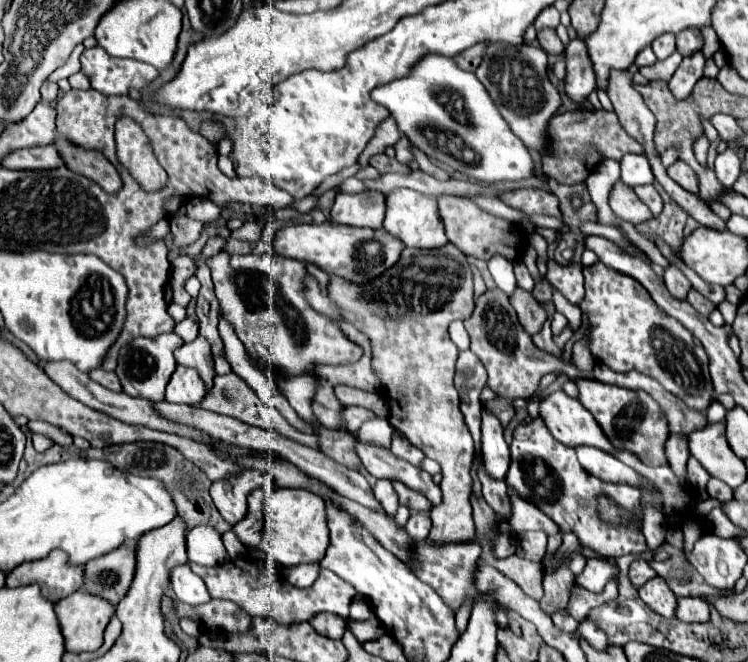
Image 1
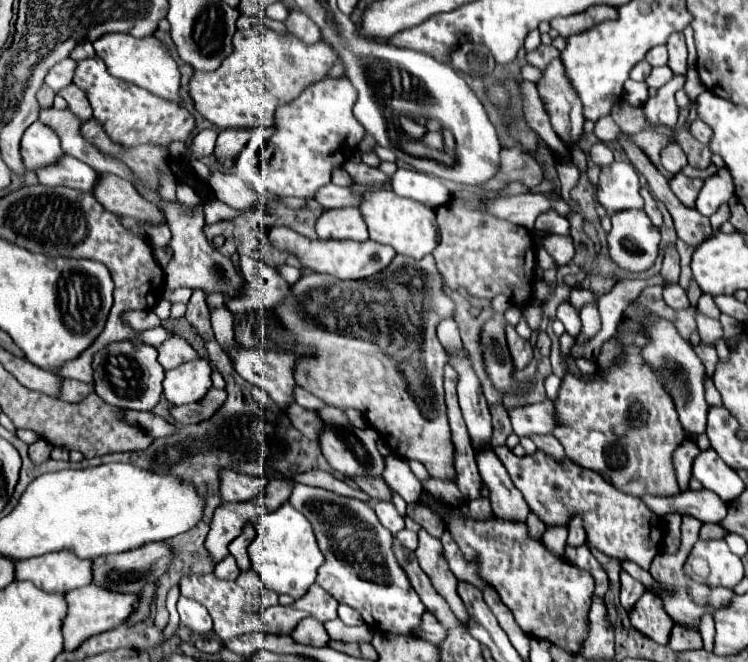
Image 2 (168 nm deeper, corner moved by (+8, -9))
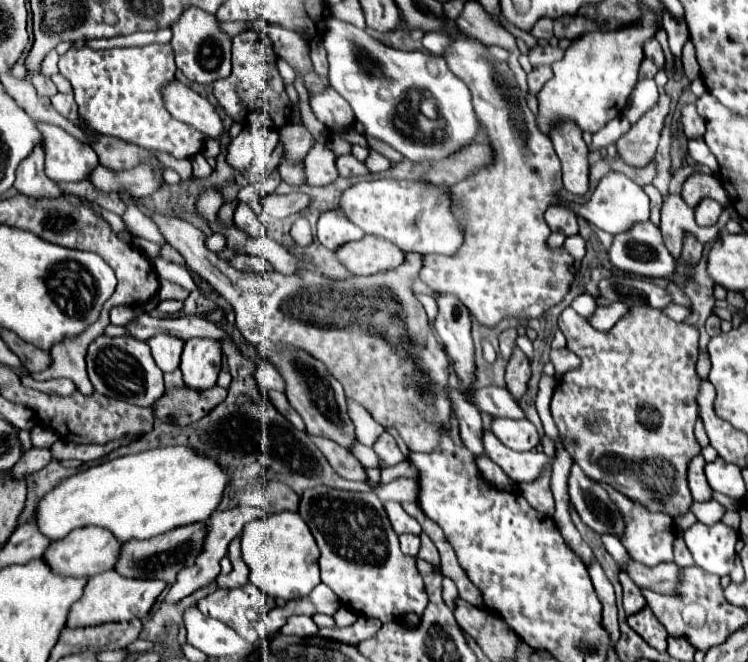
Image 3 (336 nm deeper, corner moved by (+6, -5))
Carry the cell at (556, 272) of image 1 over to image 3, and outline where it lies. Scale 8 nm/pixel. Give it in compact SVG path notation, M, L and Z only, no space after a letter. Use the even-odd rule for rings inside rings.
M639 305L629 307L629 313L607 333L595 331L585 317L567 307L559 315L559 329L567 337L567 347L581 357L581 367L561 377L551 399L551 415L567 453L583 467L587 477L613 485L647 509L663 511L671 517L687 513L693 501L687 487L687 463L701 451L693 435L693 425L698 418L696 397L701 383L696 372L697 329L693 325L675 323L663 309Z

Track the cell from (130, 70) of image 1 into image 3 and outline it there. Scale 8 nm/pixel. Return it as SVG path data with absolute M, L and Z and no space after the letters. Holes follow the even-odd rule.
M169 43L113 47L103 51L89 47L69 49L59 61L59 71L73 85L73 95L81 117L101 135L121 137L145 149L165 151L177 159L189 159L201 151L205 135L171 117L161 99L161 87L175 77L173 49Z

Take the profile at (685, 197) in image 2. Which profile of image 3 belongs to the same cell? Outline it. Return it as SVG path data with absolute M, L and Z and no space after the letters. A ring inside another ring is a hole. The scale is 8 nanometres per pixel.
M693 173L691 177L685 179L681 197L689 207L695 207L705 197L717 199L721 205L729 201L727 191L723 191L723 185L719 183L719 179L715 179L713 175L703 175L703 173Z

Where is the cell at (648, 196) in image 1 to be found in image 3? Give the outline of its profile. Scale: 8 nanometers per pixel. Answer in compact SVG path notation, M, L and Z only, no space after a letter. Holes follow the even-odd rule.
M645 185L643 187L645 189L645 193L649 195L649 199L651 199L651 221L655 223L655 225L659 225L659 211L661 211L661 205L663 205L663 197L661 197L661 193L653 187L653 185Z

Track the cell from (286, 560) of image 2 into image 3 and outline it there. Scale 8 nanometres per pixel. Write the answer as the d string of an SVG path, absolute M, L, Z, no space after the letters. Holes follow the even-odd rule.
M281 511L245 525L241 535L243 561L249 567L249 581L271 597L297 599L313 591L319 579L319 547L297 511Z

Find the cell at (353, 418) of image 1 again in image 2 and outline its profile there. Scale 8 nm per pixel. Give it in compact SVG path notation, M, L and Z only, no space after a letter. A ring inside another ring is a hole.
M289 403L289 407L285 409L285 415L291 419L293 427L299 429L305 437L317 439L317 435L321 433L321 419L317 419L317 411L303 409L297 403Z

